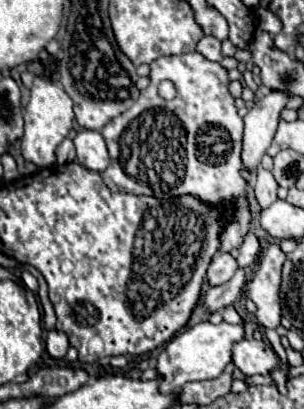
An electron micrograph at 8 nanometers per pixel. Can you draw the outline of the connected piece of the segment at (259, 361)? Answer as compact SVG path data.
M241 339L233 345L233 363L245 375L267 375L271 369L279 365L279 359L269 345L269 341L257 339Z

